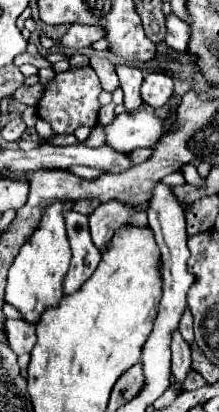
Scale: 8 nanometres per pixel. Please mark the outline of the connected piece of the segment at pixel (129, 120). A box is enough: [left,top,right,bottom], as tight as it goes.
[104,111,168,151]

